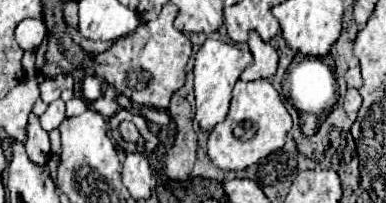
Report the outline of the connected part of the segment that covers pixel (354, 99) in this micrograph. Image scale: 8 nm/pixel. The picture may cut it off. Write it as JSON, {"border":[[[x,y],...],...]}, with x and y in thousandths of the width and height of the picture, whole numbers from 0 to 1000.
{"border":[[[899,438],[891,478],[891,542],[899,562],[920,562],[938,517],[938,478],[927,438]]]}

